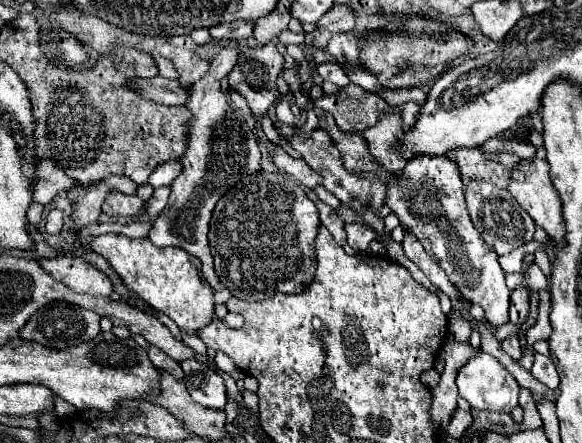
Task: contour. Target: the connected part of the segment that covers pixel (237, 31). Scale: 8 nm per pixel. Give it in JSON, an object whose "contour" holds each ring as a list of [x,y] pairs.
{"contour":[[[236,21],[236,23],[228,23],[228,25],[216,25],[210,29],[212,39],[232,39],[232,41],[242,41],[246,37],[252,35],[252,25],[248,25],[248,21]]]}

